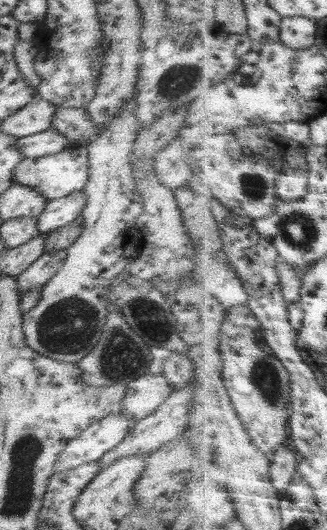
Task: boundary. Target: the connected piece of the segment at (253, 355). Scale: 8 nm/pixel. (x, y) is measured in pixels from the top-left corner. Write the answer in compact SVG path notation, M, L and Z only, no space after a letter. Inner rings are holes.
M249 303L245 306L232 308L228 314L227 319L222 324L221 353L225 362L223 377L238 414L246 423L246 428L250 431L255 443L272 460L278 450L292 441L290 438L290 420L293 415L291 409L293 403L291 372L285 367L280 357L276 356L274 349L266 340L262 321L254 314Z

